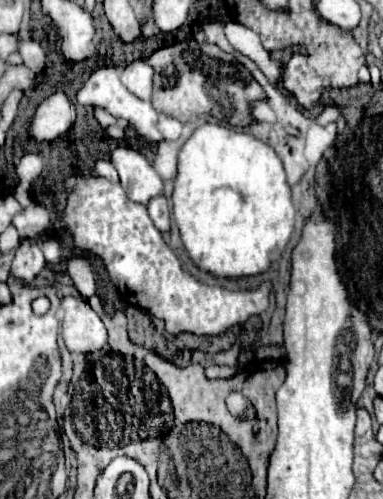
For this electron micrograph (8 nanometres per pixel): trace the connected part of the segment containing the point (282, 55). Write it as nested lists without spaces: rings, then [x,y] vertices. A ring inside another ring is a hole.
[[[294,45],[284,50],[274,51],[270,53],[272,59],[280,61],[282,64],[286,64],[294,53],[306,54],[306,49],[300,45]]]

